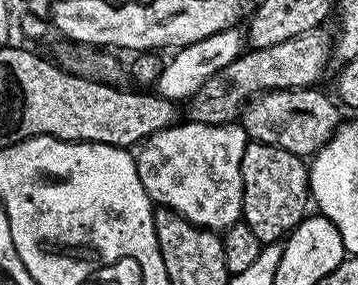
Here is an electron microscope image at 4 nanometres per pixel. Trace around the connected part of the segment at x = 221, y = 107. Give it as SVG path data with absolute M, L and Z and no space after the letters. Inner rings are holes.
M323 27L310 30L306 34L298 34L298 38L290 38L286 42L278 42L278 46L266 46L265 48L252 48L245 51L230 66L222 66L214 78L210 78L195 92L188 97L186 107L188 107L187 119L193 124L231 124L241 115L244 105L253 96L261 92L287 92L289 88L311 88L317 82L324 66L328 62L328 55L334 48L334 40L324 33Z

